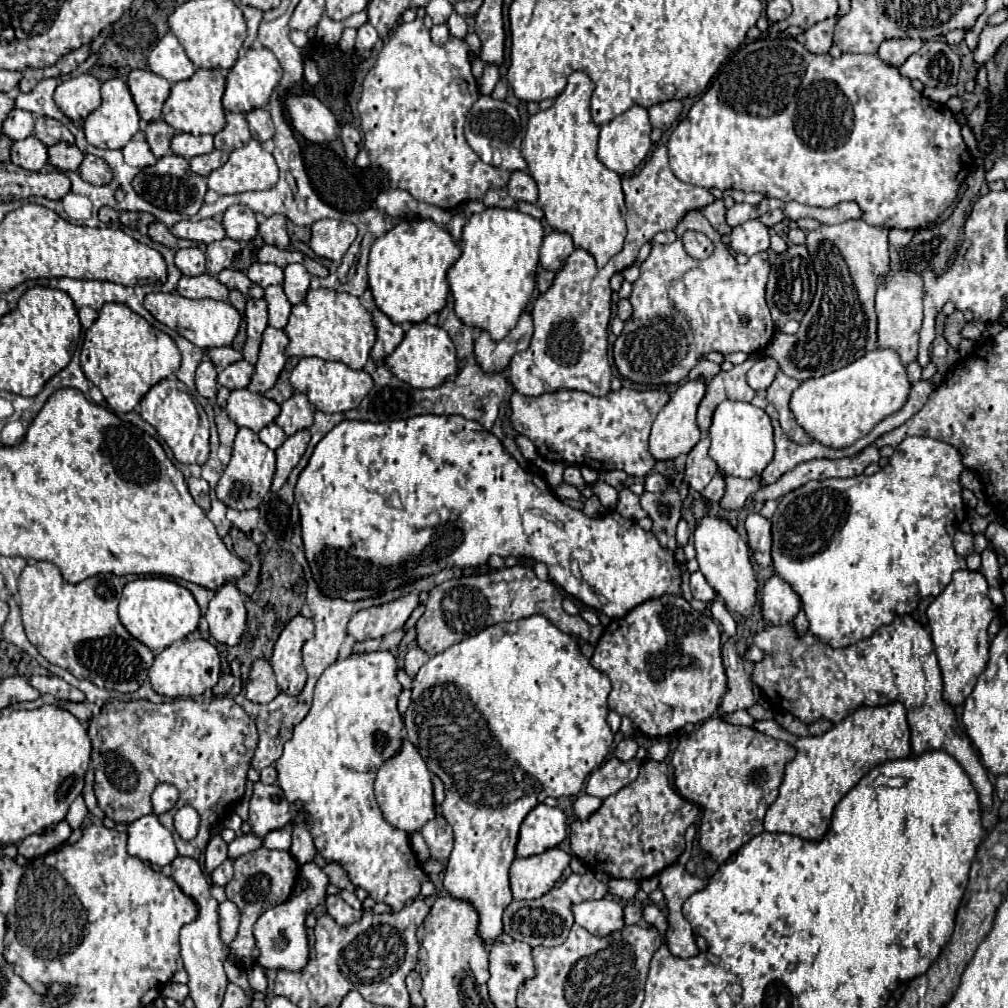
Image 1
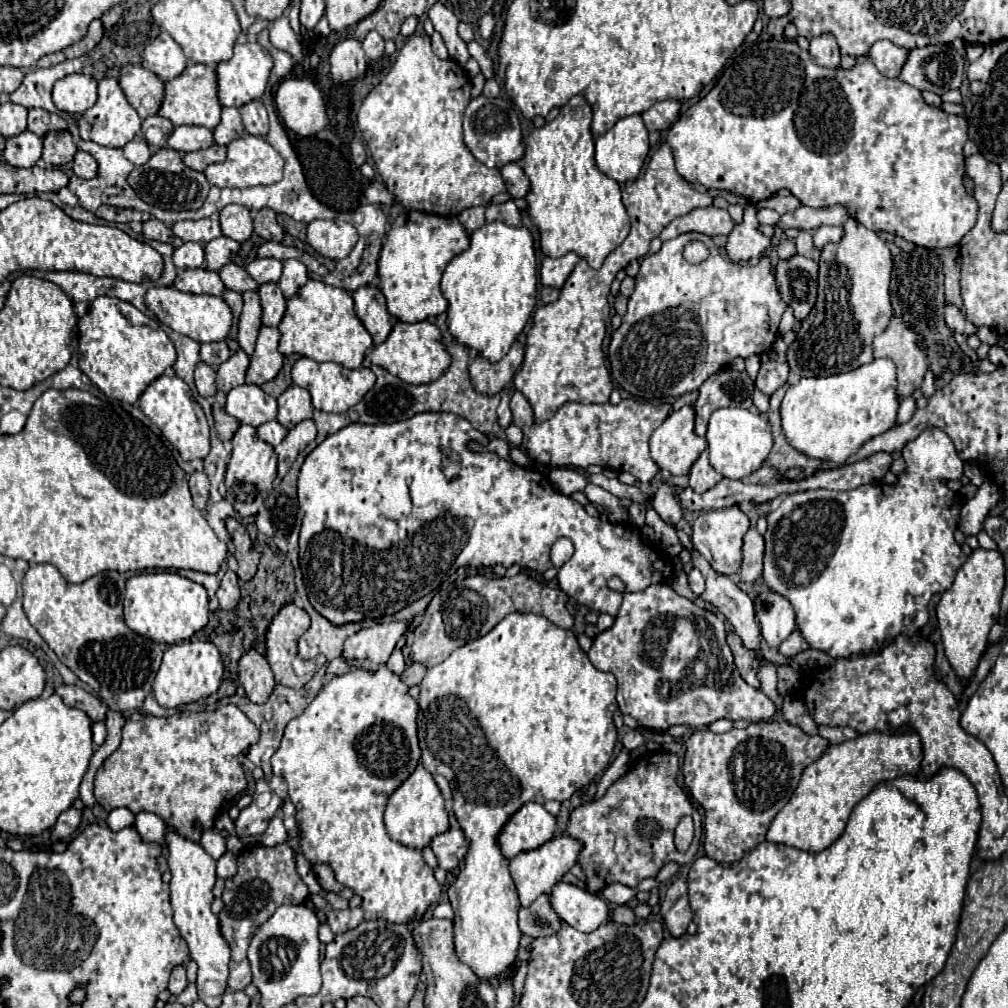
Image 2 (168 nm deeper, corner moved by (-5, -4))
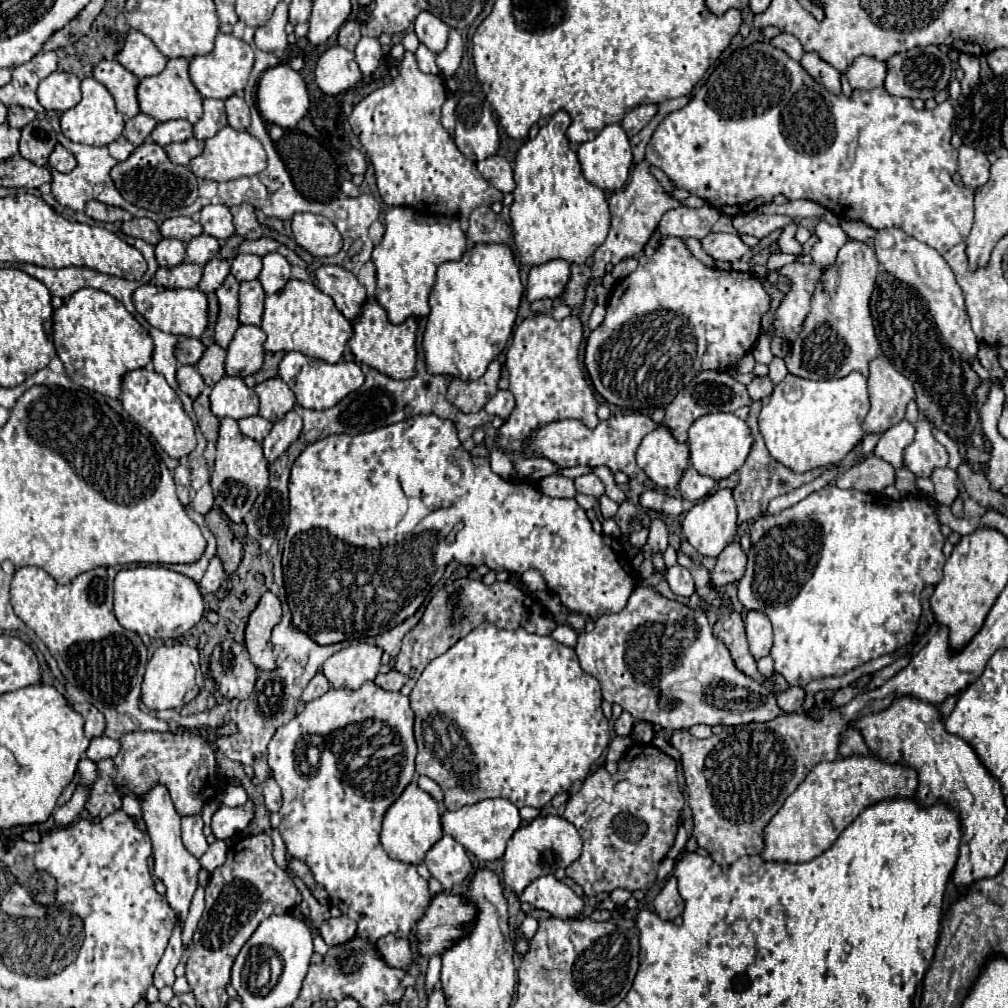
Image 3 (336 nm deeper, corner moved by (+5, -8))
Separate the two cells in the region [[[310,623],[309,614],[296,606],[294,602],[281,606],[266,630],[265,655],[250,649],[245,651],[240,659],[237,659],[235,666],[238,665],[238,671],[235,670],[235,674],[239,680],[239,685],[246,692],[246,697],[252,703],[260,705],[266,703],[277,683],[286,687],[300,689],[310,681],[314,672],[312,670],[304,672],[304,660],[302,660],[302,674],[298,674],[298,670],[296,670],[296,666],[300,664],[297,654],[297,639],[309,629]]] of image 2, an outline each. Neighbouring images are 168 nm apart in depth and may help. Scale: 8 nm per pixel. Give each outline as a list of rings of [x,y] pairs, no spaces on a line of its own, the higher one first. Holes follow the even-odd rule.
[[[294,602],[281,606],[280,610],[277,610],[274,618],[272,618],[272,622],[269,623],[266,630],[265,657],[277,683],[286,687],[300,689],[312,678],[312,674],[314,674],[312,670],[304,672],[304,660],[302,660],[302,674],[298,674],[298,670],[296,670],[296,666],[300,664],[297,654],[297,639],[309,629],[310,623],[309,614],[296,606]]]
[[[253,649],[247,650],[237,659],[236,665],[238,671],[235,670],[235,674],[246,697],[255,704],[266,703],[277,682],[265,655]]]

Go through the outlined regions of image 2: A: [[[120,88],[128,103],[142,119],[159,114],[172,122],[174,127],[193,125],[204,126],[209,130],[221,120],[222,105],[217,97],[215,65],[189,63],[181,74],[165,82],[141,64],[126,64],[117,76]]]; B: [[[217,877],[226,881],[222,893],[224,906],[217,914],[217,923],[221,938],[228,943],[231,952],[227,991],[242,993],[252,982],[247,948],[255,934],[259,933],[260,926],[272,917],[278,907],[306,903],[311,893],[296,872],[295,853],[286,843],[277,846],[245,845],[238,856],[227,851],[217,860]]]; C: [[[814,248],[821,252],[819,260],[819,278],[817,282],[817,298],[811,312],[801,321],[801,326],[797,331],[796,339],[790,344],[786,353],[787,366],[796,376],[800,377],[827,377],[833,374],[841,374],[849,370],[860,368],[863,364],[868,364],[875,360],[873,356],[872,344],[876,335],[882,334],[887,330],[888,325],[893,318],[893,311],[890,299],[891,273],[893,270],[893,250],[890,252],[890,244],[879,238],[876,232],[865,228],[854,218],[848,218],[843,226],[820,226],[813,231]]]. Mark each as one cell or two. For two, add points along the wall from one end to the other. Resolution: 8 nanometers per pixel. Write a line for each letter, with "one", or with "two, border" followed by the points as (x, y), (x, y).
A: two, border (164, 83), (163, 97), (157, 110), (158, 113)
B: two, border (237, 856), (235, 873), (225, 880)
C: two, border (843, 225), (843, 236), (835, 243), (828, 243), (821, 251)

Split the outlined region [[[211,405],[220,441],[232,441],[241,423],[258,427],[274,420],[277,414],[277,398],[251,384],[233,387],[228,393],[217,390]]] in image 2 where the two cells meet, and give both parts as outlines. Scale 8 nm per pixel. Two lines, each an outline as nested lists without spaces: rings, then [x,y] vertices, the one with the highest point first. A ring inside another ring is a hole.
[[[242,384],[228,391],[225,412],[236,418],[237,422],[258,427],[276,418],[277,398],[266,394],[262,387]]]
[[[217,390],[212,399],[212,414],[214,415],[214,426],[220,441],[232,441],[233,434],[235,434],[241,422],[237,422],[236,418],[228,415],[225,412],[225,398],[227,393],[223,390]]]

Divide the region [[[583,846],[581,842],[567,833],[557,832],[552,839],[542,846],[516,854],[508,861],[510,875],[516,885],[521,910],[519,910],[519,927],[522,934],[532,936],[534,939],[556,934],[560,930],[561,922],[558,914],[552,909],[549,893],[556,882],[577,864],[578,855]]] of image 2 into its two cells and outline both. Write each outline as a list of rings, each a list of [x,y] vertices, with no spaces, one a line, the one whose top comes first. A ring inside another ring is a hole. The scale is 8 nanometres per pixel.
[[[557,832],[552,839],[542,846],[516,854],[508,861],[510,875],[516,885],[521,907],[526,908],[542,894],[549,894],[556,882],[577,864],[578,855],[583,846],[581,842],[567,833]]]
[[[542,894],[526,908],[519,910],[519,927],[522,934],[534,939],[556,934],[561,922],[558,914],[552,909],[548,894]]]

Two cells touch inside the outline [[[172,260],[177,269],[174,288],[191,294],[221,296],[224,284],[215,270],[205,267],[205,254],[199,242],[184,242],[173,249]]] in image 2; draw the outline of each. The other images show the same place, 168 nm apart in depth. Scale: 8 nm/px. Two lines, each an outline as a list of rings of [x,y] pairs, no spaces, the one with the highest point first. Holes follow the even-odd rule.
[[[184,242],[173,249],[172,260],[177,271],[205,267],[205,254],[199,242]]]
[[[207,267],[177,271],[173,285],[177,290],[191,294],[221,296],[224,292],[224,284],[218,272],[208,270]]]

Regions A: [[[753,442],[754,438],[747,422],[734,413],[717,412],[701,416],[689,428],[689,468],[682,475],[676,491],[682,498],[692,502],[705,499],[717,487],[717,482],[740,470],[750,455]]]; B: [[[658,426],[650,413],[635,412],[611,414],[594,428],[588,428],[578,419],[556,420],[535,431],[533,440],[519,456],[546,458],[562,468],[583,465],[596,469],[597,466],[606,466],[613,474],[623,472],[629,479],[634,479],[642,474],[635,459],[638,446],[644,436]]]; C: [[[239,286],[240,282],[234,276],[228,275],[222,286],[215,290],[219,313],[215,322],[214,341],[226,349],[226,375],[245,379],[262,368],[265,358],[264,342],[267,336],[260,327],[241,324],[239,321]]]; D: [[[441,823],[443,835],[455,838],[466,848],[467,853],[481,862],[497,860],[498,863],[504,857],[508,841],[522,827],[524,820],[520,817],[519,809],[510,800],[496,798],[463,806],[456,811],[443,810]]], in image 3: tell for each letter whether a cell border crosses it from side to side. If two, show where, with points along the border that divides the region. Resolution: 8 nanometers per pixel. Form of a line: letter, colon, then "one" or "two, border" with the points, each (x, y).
A: two, border (689, 465), (703, 475), (711, 477), (716, 482)
B: one
C: two, border (241, 324), (235, 330), (226, 349)
D: one

